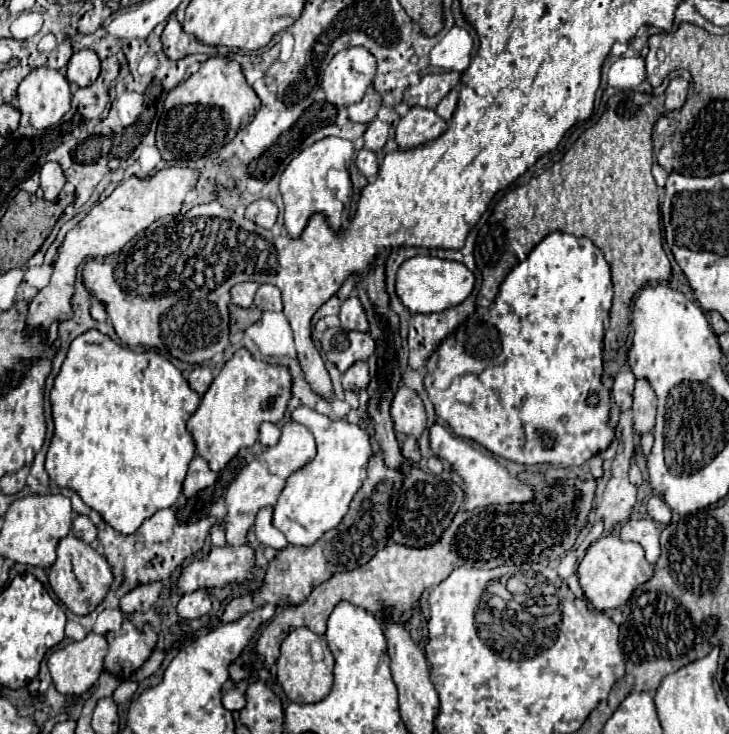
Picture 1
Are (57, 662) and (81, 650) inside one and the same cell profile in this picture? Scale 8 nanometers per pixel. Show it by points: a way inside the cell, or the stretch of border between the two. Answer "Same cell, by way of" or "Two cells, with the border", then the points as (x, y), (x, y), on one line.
Same cell, by way of (68, 665)

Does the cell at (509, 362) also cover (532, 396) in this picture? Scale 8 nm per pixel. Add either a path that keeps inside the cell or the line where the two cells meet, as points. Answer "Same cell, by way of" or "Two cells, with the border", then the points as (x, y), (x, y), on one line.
Same cell, by way of (525, 375)

